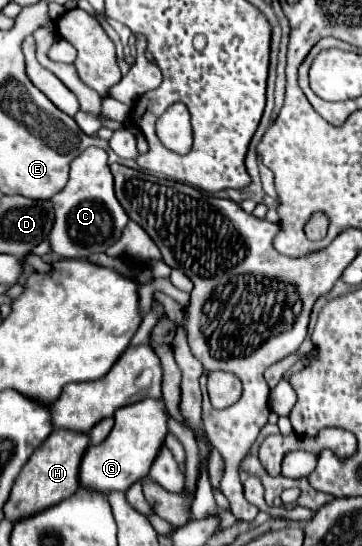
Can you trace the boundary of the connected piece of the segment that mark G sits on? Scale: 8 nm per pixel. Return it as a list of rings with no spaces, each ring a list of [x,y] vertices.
[[[141,400],[137,404],[119,408],[113,418],[115,418],[115,426],[111,434],[107,436],[103,444],[87,448],[81,462],[81,470],[79,470],[81,486],[99,490],[103,494],[111,490],[125,492],[125,488],[145,478],[169,432],[167,410],[163,400]]]

